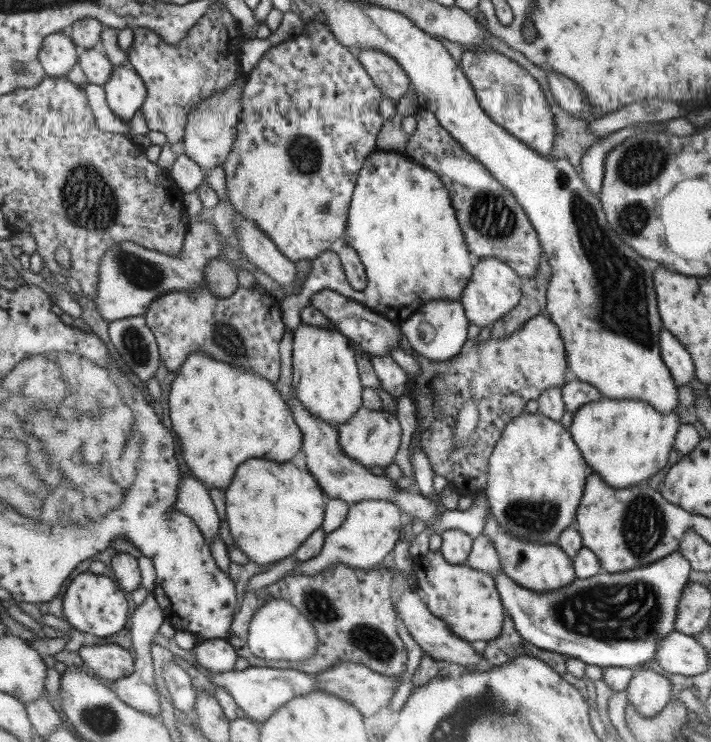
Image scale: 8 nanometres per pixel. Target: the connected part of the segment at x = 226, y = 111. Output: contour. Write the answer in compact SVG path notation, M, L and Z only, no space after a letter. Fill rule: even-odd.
M235 83L222 92L216 92L211 98L189 111L190 122L186 126L184 152L205 171L211 171L223 165L237 142L243 88L237 89Z

